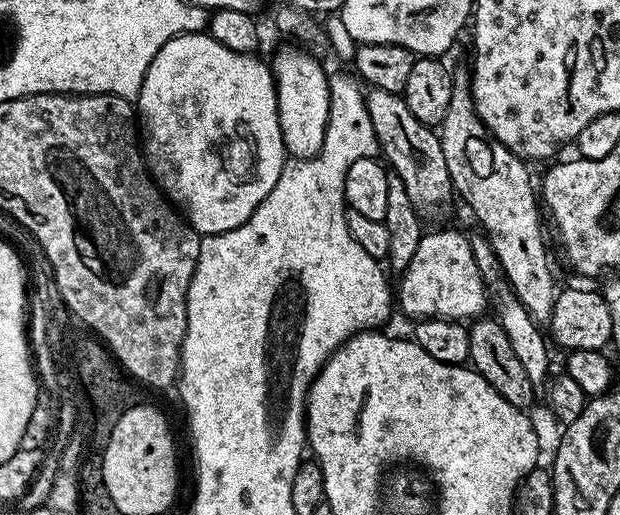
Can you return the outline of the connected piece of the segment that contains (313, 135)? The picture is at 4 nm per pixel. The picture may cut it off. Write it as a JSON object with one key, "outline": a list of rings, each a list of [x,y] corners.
{"outline":[[[298,46],[290,47],[294,48],[280,49],[272,59],[278,121],[287,153],[295,160],[307,160],[322,149],[330,118],[330,81],[317,55]]]}

